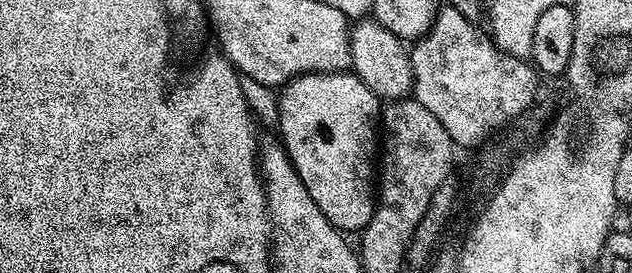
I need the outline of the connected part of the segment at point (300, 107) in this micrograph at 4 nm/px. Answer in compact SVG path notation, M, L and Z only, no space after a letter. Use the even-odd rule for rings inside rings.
M352 72L303 74L300 78L294 78L292 82L288 83L280 91L280 94L281 99L277 102L277 122L281 125L279 141L289 154L289 159L293 161L293 167L299 172L299 180L303 180L307 192L311 192L311 200L315 200L315 204L319 204L323 216L327 216L329 223L336 226L338 230L342 232L350 232L349 230L360 232L364 230L375 209L375 155L379 150L379 119L383 109L382 99L377 98L375 92L371 92L371 88L367 88L367 84L363 84L363 80L359 80L357 75Z

